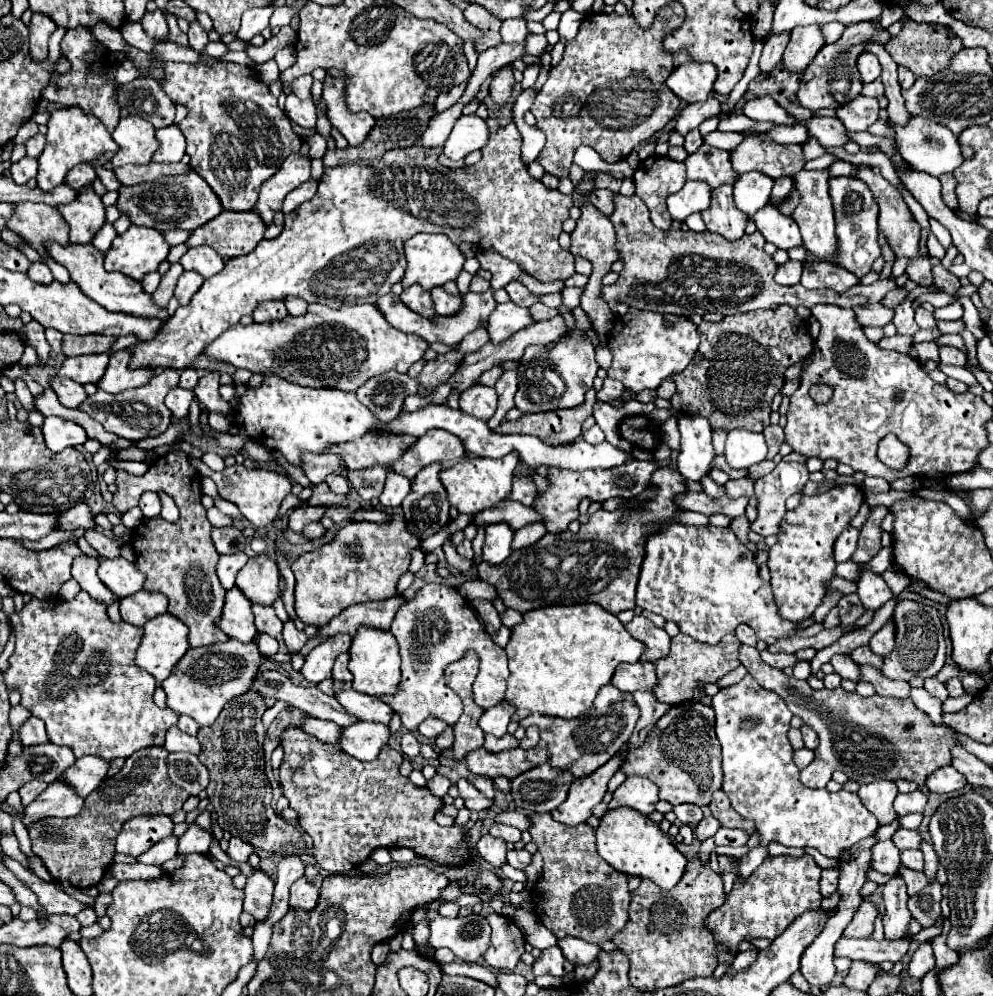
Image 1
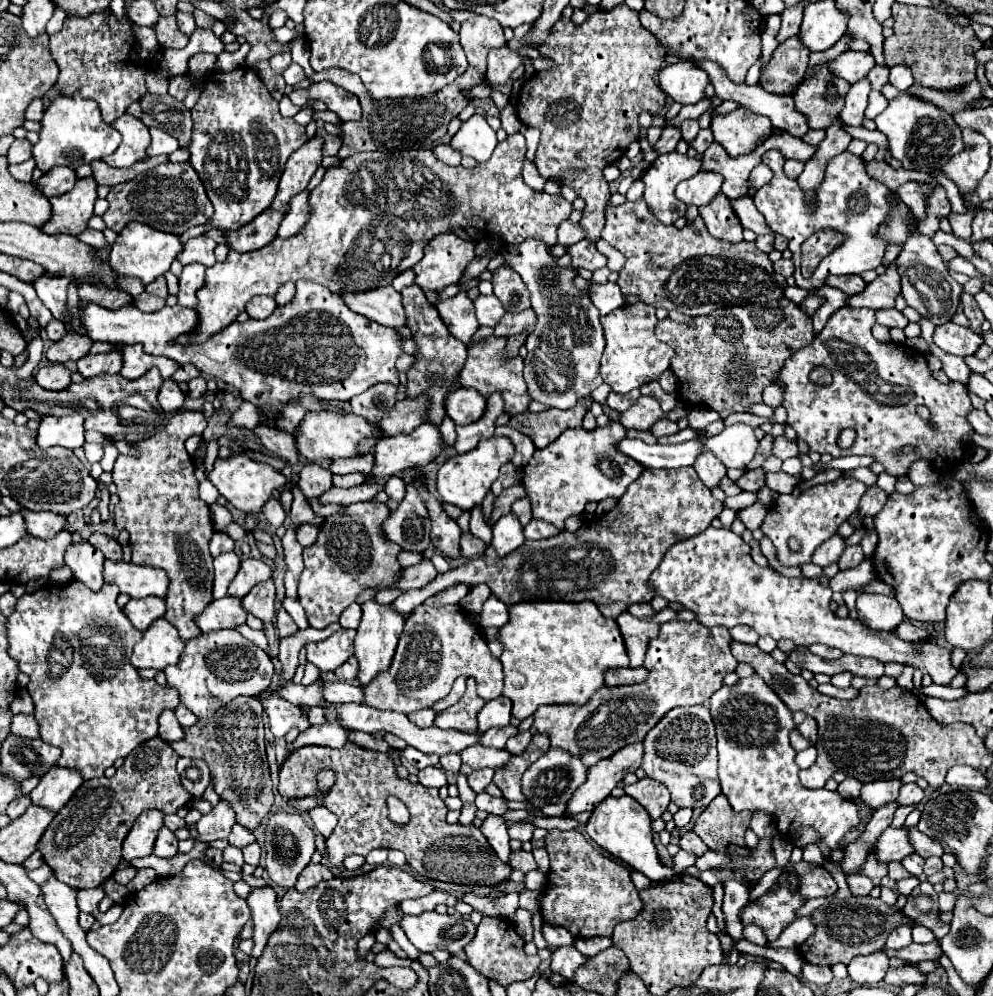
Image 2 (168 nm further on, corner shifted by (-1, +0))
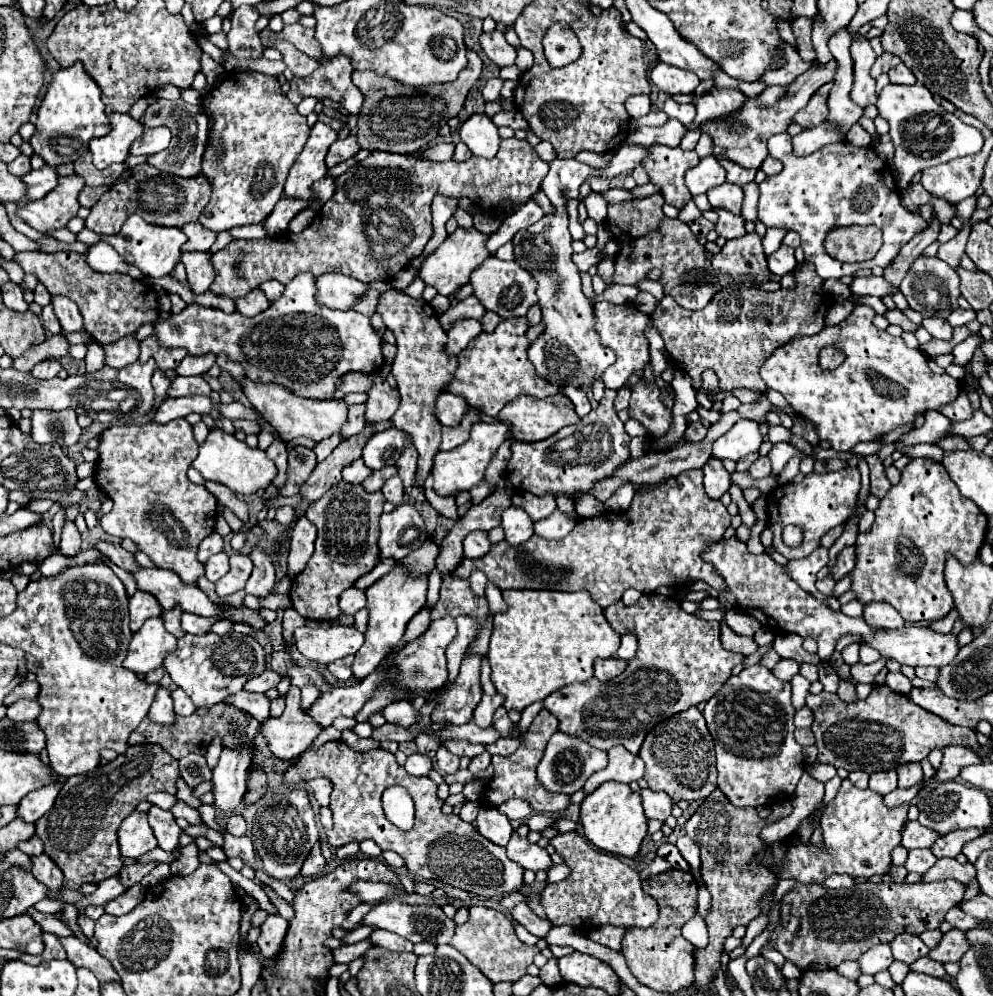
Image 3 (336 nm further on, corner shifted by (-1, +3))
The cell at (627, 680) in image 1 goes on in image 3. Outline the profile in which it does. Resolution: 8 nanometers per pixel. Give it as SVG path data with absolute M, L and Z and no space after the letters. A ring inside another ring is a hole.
M609 658L609 660L597 660L597 664L595 664L593 668L595 668L595 676L597 676L597 680L607 682L607 680L619 676L619 674L625 670L625 666L627 666L625 660Z

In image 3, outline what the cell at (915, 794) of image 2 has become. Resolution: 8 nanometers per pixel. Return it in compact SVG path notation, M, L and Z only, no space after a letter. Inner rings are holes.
M903 764L901 768L897 768L897 774L899 774L899 788L913 788L923 780L921 764Z

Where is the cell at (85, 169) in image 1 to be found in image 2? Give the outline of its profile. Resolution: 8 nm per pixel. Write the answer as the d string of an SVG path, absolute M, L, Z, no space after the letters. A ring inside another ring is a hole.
M53 167L53 171L47 171L39 181L37 187L41 187L41 193L45 197L55 197L55 195L63 195L67 191L73 189L77 177L75 171L69 167Z

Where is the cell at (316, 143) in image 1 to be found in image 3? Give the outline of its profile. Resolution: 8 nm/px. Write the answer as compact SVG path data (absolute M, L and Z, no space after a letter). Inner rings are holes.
M347 136L343 140L335 140L335 144L327 152L325 162L331 168L331 166L335 166L335 164L339 164L339 162L355 156L357 152L359 152L359 148L357 148L357 142L355 142L355 136Z

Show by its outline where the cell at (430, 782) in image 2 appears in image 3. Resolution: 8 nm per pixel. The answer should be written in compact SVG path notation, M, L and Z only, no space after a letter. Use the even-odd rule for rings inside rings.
M411 754L405 762L405 770L413 776L427 776L431 768L433 768L431 758L427 758L423 754Z

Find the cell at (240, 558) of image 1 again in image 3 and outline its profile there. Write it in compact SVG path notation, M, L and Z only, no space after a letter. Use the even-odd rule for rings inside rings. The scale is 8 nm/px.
M219 552L205 562L205 576L211 582L221 580L227 572L229 572L229 556L225 552Z

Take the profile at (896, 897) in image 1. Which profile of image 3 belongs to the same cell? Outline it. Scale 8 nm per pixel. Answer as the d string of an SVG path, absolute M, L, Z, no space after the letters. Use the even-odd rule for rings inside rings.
M903 932L901 936L895 936L895 940L889 946L893 950L893 956L897 960L903 960L905 964L911 964L913 960L917 960L917 958L925 956L925 952L929 952L929 948L921 942L919 936L913 936L907 932Z

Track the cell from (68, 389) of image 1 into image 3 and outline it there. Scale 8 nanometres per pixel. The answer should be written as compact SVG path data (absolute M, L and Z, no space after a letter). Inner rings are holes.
M43 360L43 362L39 362L33 370L31 370L31 374L35 376L35 378L39 378L39 380L51 380L51 378L55 378L59 372L61 372L61 364L57 362L57 360Z

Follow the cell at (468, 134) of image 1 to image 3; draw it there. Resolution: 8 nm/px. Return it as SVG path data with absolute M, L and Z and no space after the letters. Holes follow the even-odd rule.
M473 114L469 120L465 120L459 128L459 136L473 152L473 156L481 158L493 158L501 142L497 126L487 114Z

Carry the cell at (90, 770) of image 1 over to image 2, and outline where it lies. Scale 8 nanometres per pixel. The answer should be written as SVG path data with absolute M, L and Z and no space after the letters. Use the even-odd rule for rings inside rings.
M51 767L51 771L47 771L41 777L39 785L29 793L29 797L33 805L57 813L71 799L71 795L81 787L81 783L83 777L77 771Z

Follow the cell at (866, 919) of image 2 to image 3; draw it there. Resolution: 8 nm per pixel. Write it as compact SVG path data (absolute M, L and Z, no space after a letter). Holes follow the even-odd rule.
M939 880L929 884L855 884L853 888L829 890L819 884L795 884L791 892L783 896L789 902L791 918L785 930L777 926L769 942L803 972L837 968L845 960L857 960L871 946L891 942L901 932L921 934L935 930L943 922L949 908L963 900L967 884L957 880Z

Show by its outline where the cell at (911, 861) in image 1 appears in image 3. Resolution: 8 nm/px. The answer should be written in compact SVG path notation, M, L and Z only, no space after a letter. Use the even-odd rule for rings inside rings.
M911 850L905 862L907 872L917 872L917 874L925 874L933 864L937 862L937 858L933 856L933 852L929 850Z

